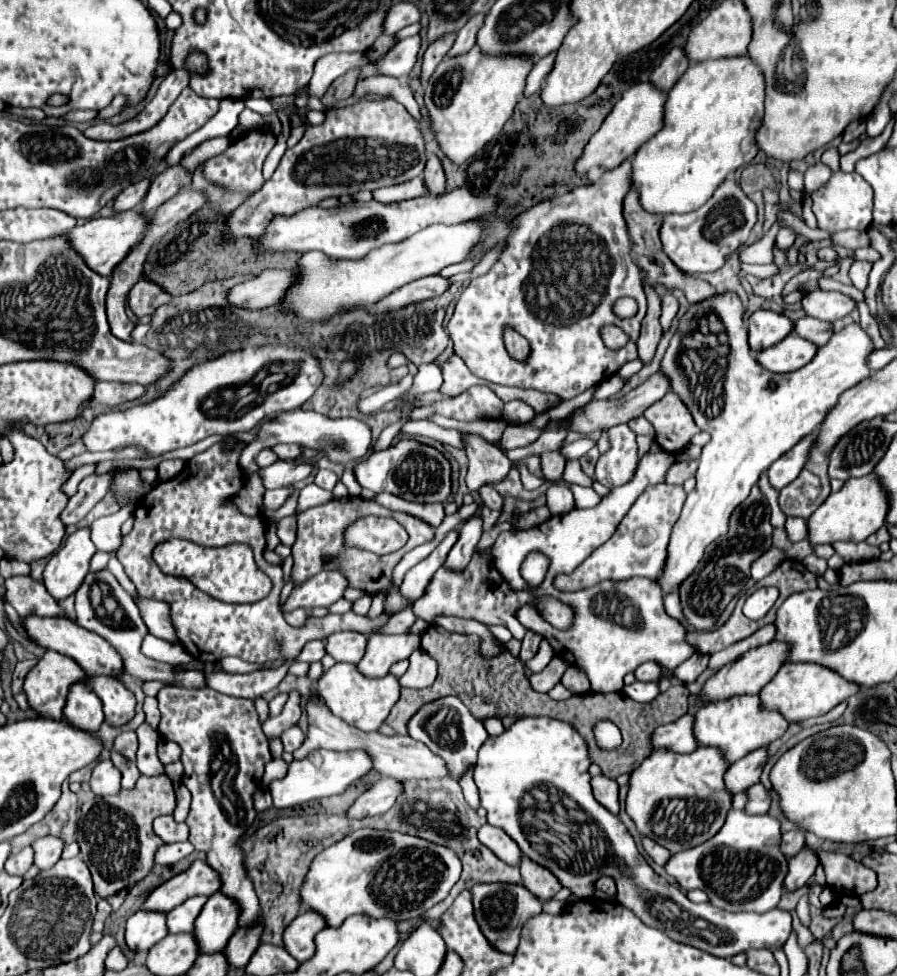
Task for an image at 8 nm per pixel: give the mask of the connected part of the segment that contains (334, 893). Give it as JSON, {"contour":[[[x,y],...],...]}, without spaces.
{"contour":[[[358,829],[314,857],[310,871],[306,873],[300,887],[300,903],[322,915],[328,927],[340,927],[342,921],[350,915],[370,915],[374,919],[388,917],[396,921],[414,919],[440,903],[450,893],[454,883],[460,879],[460,871],[462,865],[454,851],[448,847],[438,847],[426,839],[398,831],[382,833],[374,829]]]}

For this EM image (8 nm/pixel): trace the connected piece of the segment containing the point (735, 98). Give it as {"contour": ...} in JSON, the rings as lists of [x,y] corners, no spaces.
{"contour":[[[748,57],[690,65],[668,93],[664,127],[632,159],[632,187],[638,191],[644,211],[670,215],[700,209],[728,173],[756,157],[754,133],[762,123],[762,115],[764,79]]]}

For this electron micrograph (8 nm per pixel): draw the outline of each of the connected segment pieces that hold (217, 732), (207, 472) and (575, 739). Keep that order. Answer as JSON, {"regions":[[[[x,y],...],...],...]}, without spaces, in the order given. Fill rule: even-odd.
{"regions":[[[[170,685],[162,687],[156,699],[162,713],[158,733],[182,747],[182,783],[192,793],[190,813],[186,817],[186,825],[190,827],[188,841],[194,849],[206,851],[206,863],[222,879],[220,893],[236,901],[240,909],[238,929],[250,929],[258,921],[260,907],[254,887],[246,871],[242,871],[242,851],[238,851],[236,843],[256,817],[252,793],[262,781],[266,763],[272,761],[254,701],[224,695],[214,689],[182,691]]],[[[216,443],[208,451],[186,461],[178,477],[158,483],[148,495],[138,501],[134,511],[134,529],[124,537],[116,553],[118,561],[124,565],[126,575],[136,585],[138,595],[170,605],[170,619],[176,629],[178,641],[196,661],[202,663],[216,663],[226,655],[240,657],[248,663],[266,663],[278,657],[290,659],[302,651],[304,643],[312,639],[324,639],[334,631],[358,631],[370,635],[378,627],[384,627],[392,617],[388,611],[382,611],[374,619],[358,613],[328,615],[324,618],[310,617],[302,629],[294,629],[284,621],[282,611],[278,609],[278,599],[282,591],[282,569],[262,557],[266,547],[264,535],[268,529],[268,519],[262,513],[248,517],[240,513],[240,509],[232,503],[232,497],[240,491],[246,477],[244,470],[238,467],[238,451],[240,449],[226,455]],[[172,537],[188,539],[202,547],[248,543],[254,551],[256,565],[272,579],[270,595],[256,603],[224,603],[202,593],[192,581],[184,577],[164,575],[152,559],[152,549]]],[[[526,717],[518,719],[508,731],[500,737],[490,737],[478,753],[478,763],[474,767],[474,781],[480,791],[480,805],[488,811],[488,823],[504,829],[520,847],[522,855],[534,863],[546,867],[562,887],[570,889],[576,897],[586,897],[584,875],[594,875],[596,881],[600,875],[610,875],[616,881],[618,903],[634,911],[634,915],[678,943],[698,947],[710,955],[732,959],[738,953],[750,949],[782,949],[792,933],[792,915],[782,909],[772,909],[762,915],[758,913],[726,913],[710,903],[692,903],[686,893],[670,885],[664,877],[656,875],[646,859],[638,853],[632,835],[622,825],[618,815],[602,807],[590,787],[588,775],[590,759],[584,739],[574,731],[572,725],[556,721],[552,717]]]]}

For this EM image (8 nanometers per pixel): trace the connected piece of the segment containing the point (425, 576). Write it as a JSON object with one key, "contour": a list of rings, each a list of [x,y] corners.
{"contour":[[[450,531],[450,533],[446,535],[446,539],[444,539],[428,557],[420,561],[418,565],[414,565],[412,569],[408,569],[408,573],[406,573],[406,577],[404,577],[404,583],[400,585],[400,595],[402,595],[408,603],[414,603],[414,601],[422,595],[422,591],[426,589],[428,579],[434,575],[434,571],[436,571],[440,565],[444,564],[448,551],[450,551],[452,545],[456,543],[456,539],[458,539],[458,533],[456,533],[456,531]]]}

